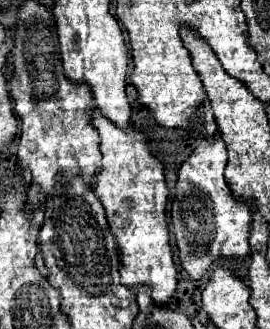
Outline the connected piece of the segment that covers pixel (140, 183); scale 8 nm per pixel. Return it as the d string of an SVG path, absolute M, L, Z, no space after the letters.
M96 108L90 124L100 134L102 168L96 176L94 192L102 200L110 224L110 232L118 242L122 284L132 288L140 284L152 286L152 300L166 304L176 290L176 264L172 258L166 202L168 186L164 182L164 164L152 156L150 140L134 126L118 128Z

